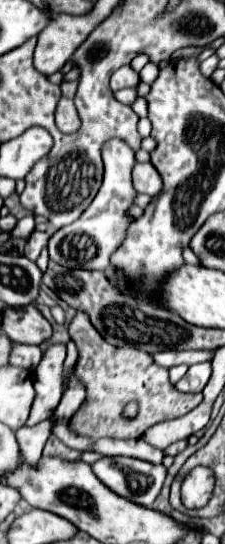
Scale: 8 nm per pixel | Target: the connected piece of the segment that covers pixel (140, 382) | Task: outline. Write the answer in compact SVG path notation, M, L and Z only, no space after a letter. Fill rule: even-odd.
M85 313L75 315L73 323L69 325L69 335L79 349L75 373L87 387L87 399L69 423L69 427L75 433L91 439L101 439L101 437L137 439L155 423L177 419L199 405L201 393L193 395L193 393L179 393L177 389L173 389L167 369L159 367L149 353L135 351L129 347L109 345L95 331ZM129 401L139 401L139 415L131 421L121 417L121 411Z

